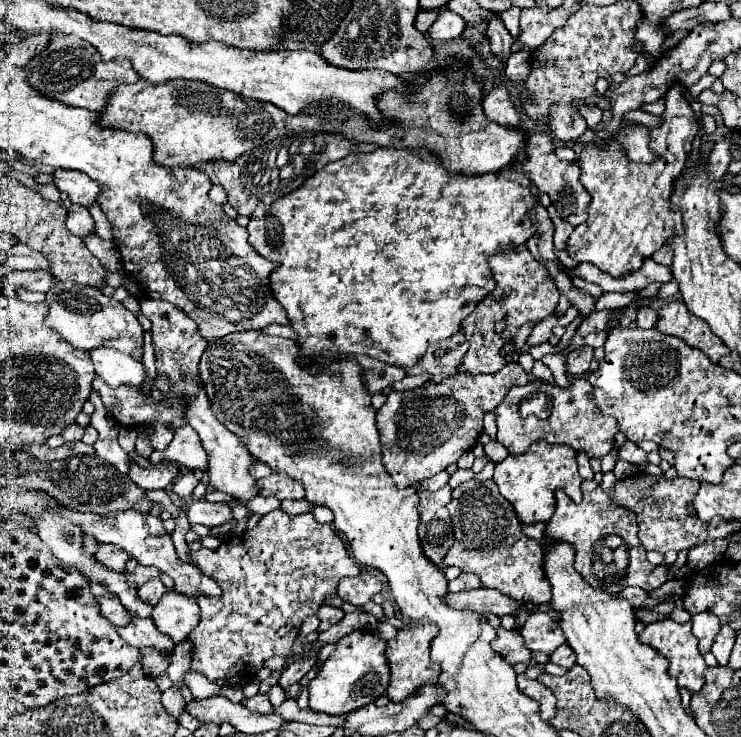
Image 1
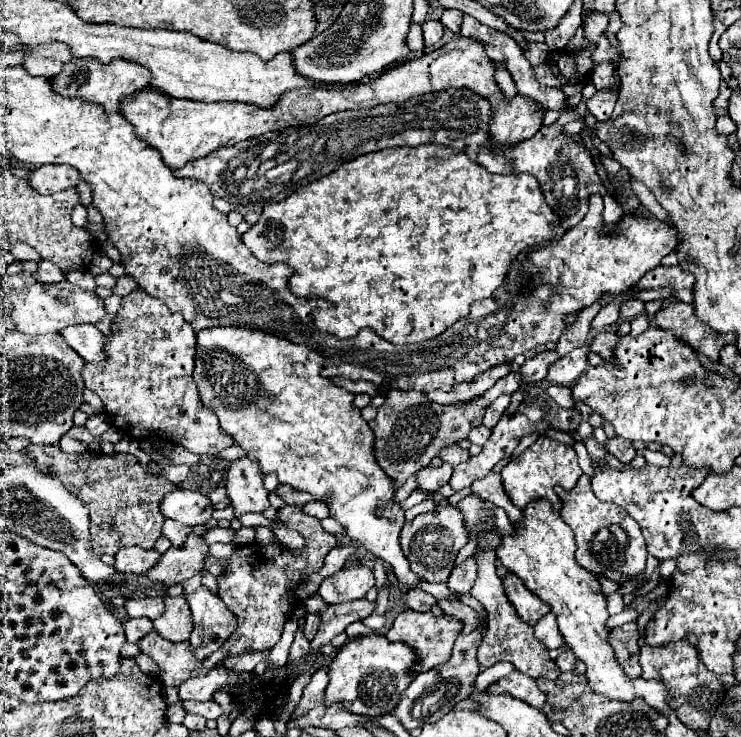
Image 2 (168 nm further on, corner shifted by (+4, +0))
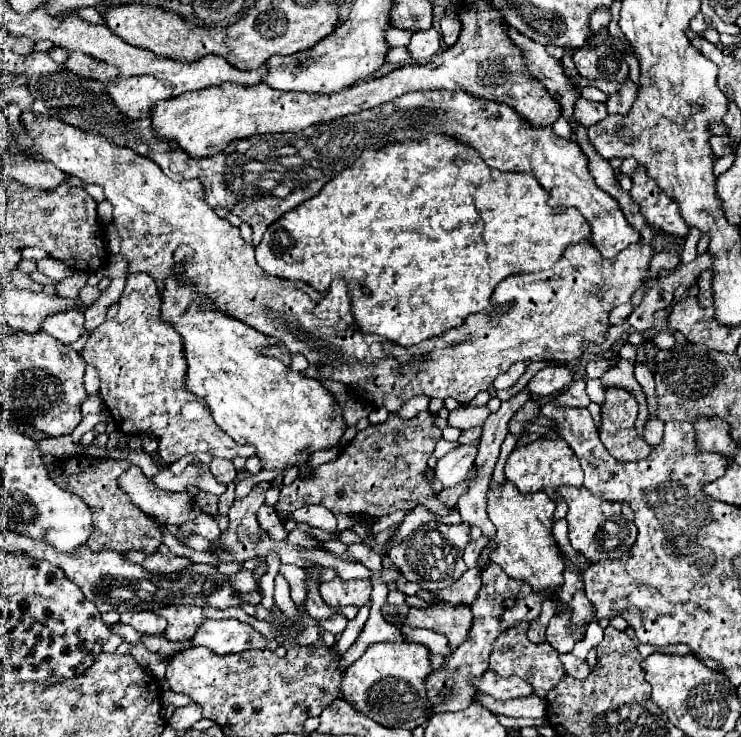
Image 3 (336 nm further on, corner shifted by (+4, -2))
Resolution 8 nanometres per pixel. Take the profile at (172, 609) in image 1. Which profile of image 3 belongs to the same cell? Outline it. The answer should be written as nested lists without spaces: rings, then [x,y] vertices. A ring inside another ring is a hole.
[[[168,605],[168,607],[162,607],[158,611],[158,615],[168,621],[168,627],[166,627],[166,633],[164,633],[164,637],[168,641],[190,639],[192,633],[196,633],[196,625],[200,625],[200,621],[204,621],[204,613],[202,613],[200,607]]]

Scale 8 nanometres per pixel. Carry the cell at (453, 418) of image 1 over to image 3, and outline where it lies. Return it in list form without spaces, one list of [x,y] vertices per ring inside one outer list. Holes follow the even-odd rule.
[[[422,411],[414,419],[390,415],[386,423],[358,431],[352,443],[348,443],[348,447],[342,449],[334,461],[314,469],[316,477],[308,477],[308,481],[296,479],[292,485],[282,487],[276,511],[288,519],[292,509],[318,503],[334,515],[346,513],[384,517],[398,509],[410,511],[416,505],[424,505],[436,515],[448,515],[454,507],[440,505],[432,483],[426,479],[428,459],[440,439],[442,431],[434,425],[434,415],[428,411]]]

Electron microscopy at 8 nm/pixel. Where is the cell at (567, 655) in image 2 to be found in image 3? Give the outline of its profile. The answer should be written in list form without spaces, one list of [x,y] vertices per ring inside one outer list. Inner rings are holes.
[[[572,653],[568,655],[560,655],[560,661],[566,667],[566,675],[576,677],[576,679],[586,679],[590,675],[590,665],[586,659],[578,659]]]

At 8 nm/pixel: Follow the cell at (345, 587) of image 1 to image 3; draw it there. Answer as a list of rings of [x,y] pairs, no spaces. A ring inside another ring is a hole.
[[[332,579],[320,583],[320,595],[326,605],[330,607],[342,607],[342,605],[354,605],[362,607],[370,601],[372,583],[368,579]]]

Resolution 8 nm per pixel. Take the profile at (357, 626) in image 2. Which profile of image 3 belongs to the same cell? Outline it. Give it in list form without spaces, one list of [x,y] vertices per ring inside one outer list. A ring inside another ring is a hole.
[[[338,615],[338,617],[332,617],[332,619],[324,619],[324,621],[320,621],[320,625],[322,625],[322,629],[324,631],[330,631],[330,633],[342,633],[344,629],[346,629],[346,625],[348,625],[348,619],[344,617],[344,615]]]

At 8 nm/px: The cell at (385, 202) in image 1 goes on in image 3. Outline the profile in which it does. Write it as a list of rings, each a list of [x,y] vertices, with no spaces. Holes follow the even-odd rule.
[[[428,135],[426,139],[420,139],[420,141],[404,141],[404,143],[386,145],[382,149],[364,151],[352,167],[344,169],[332,181],[328,181],[316,197],[300,203],[296,209],[284,213],[284,217],[280,217],[278,221],[274,221],[274,225],[268,227],[262,243],[256,247],[256,261],[266,273],[276,275],[280,279],[304,281],[306,285],[314,287],[320,293],[328,293],[334,277],[344,277],[352,289],[352,311],[354,311],[358,329],[362,333],[374,333],[374,335],[386,337],[388,341],[398,343],[402,347],[410,347],[424,339],[438,337],[448,329],[460,327],[468,315],[474,315],[486,309],[490,303],[490,295],[494,293],[494,287],[502,279],[516,275],[516,273],[534,273],[534,271],[550,269],[570,243],[590,241],[590,225],[586,223],[582,213],[578,209],[564,207],[564,205],[552,207],[548,205],[548,199],[550,199],[548,193],[542,189],[540,183],[536,183],[532,175],[502,173],[502,171],[488,169],[480,153],[476,153],[476,149],[472,149],[470,145],[462,145],[460,141],[448,135]],[[364,287],[372,291],[370,297],[362,293]]]

